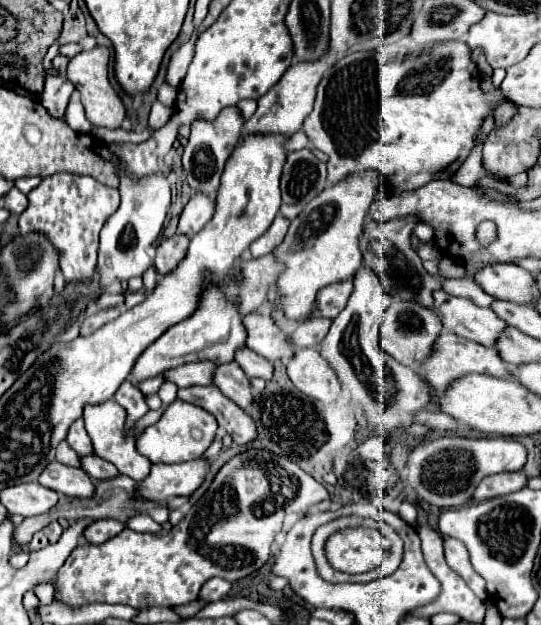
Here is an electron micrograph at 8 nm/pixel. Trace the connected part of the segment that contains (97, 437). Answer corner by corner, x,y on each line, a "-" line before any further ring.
104,401
98,405
86,405
84,407
84,423
86,423
86,431
92,439
94,445
94,453
106,461
110,461
122,475
128,475
130,479
134,479
136,483
144,481
150,473
150,461
146,461
146,457
140,455
134,447
134,437
132,435
124,435
124,421
126,421
126,411
114,401

